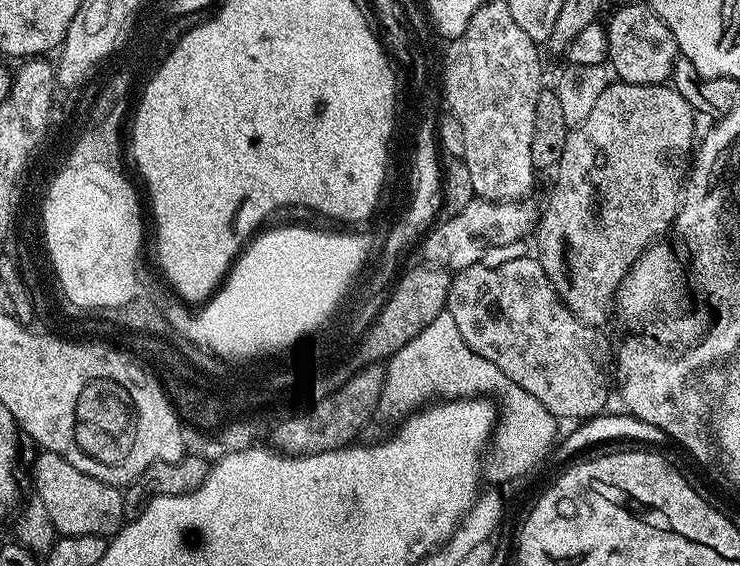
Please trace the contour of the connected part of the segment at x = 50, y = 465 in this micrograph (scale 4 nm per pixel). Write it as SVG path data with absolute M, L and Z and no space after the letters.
M41 451L32 464L32 480L36 483L35 499L46 506L50 522L60 536L103 536L111 538L125 523L124 496L119 487L103 484L90 474L82 474L78 466L70 466L57 452Z

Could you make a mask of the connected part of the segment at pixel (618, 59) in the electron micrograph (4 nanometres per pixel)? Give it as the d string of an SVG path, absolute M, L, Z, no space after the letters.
M647 3L624 4L609 20L608 29L608 58L611 71L616 72L625 84L663 84L672 75L676 64L678 49L674 34L658 18L658 14Z

